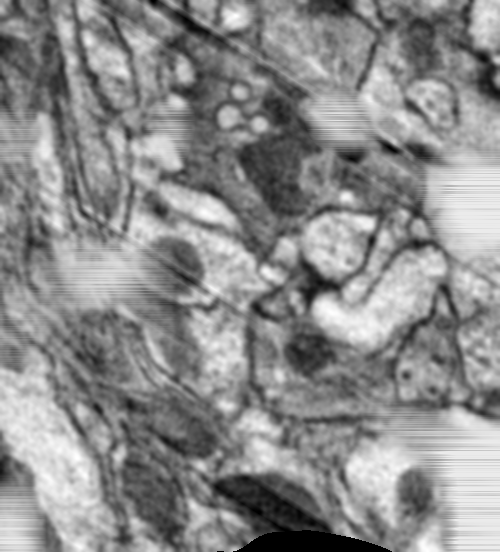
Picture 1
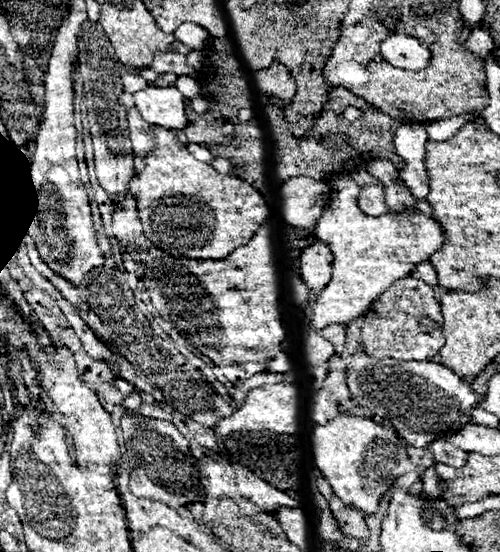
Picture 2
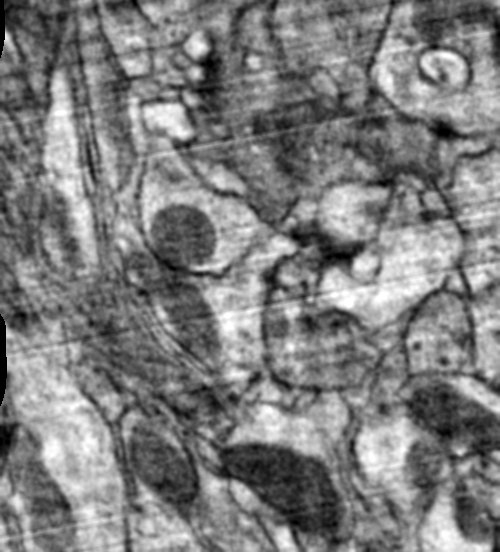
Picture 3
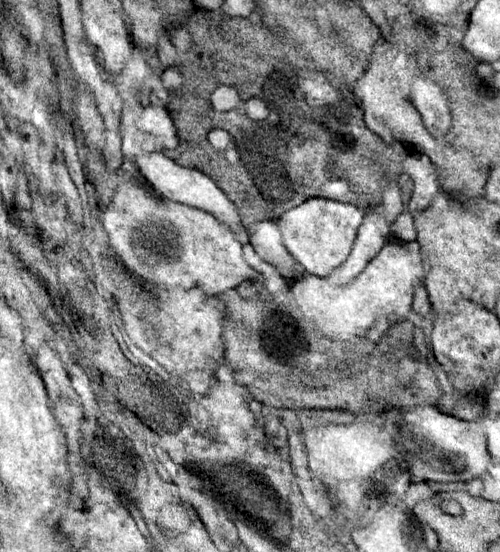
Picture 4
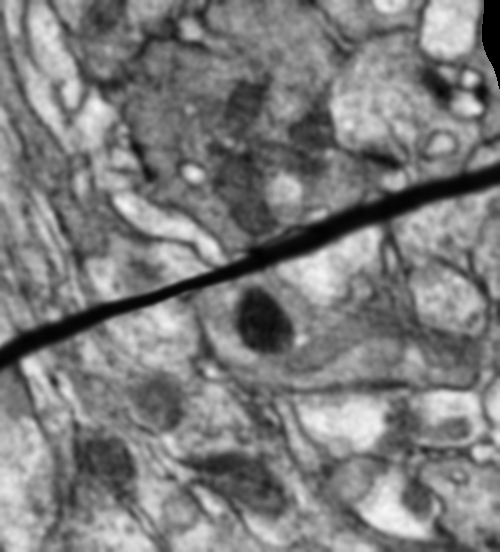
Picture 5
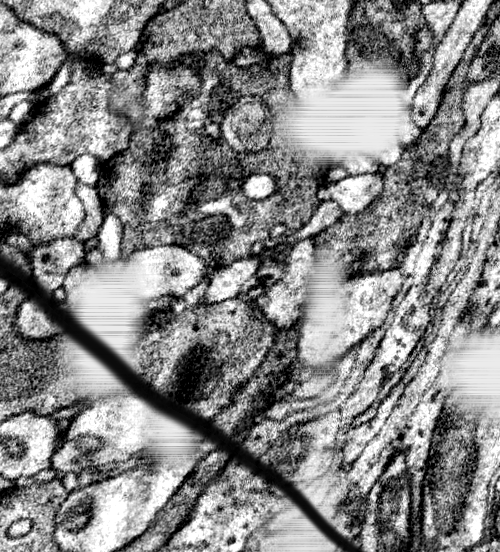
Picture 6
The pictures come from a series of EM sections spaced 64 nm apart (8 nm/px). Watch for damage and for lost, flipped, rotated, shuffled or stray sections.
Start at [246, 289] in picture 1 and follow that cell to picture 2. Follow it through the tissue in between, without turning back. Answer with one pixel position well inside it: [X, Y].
[190, 211]

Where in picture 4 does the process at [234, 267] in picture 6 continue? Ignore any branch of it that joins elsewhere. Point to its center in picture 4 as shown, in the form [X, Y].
[266, 241]

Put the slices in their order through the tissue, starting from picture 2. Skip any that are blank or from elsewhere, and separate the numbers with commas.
2, 3, 1, 4, 5, 6

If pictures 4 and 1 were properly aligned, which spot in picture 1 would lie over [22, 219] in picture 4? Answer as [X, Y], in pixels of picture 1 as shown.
[37, 254]

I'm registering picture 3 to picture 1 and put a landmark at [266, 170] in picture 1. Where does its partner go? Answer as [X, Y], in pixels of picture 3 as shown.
[279, 140]

